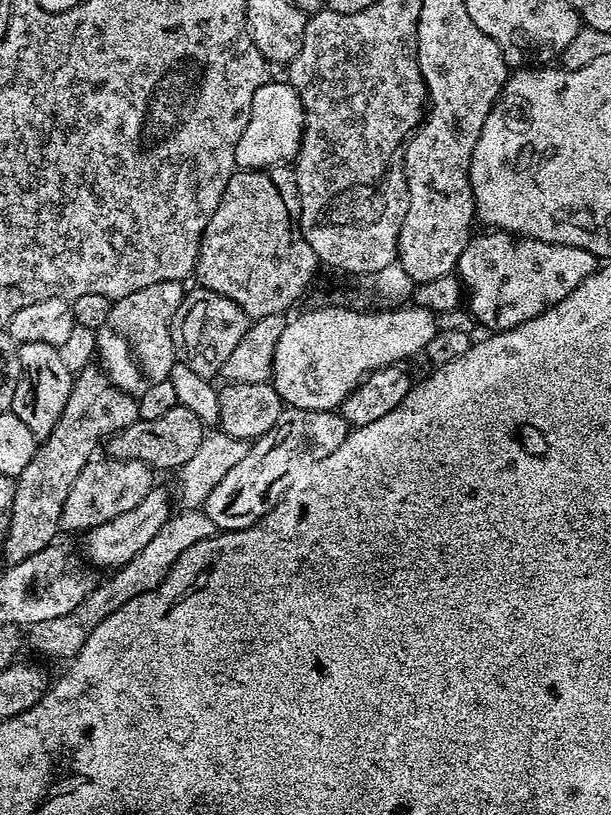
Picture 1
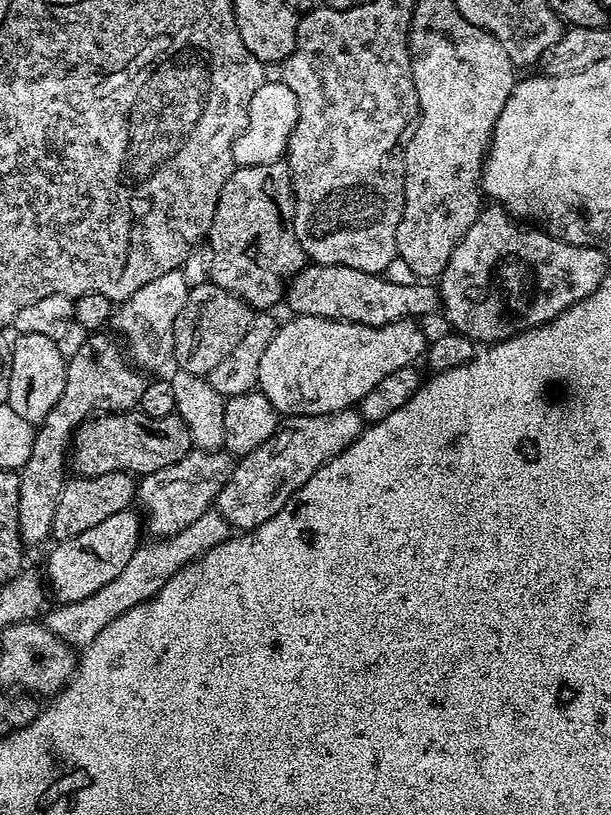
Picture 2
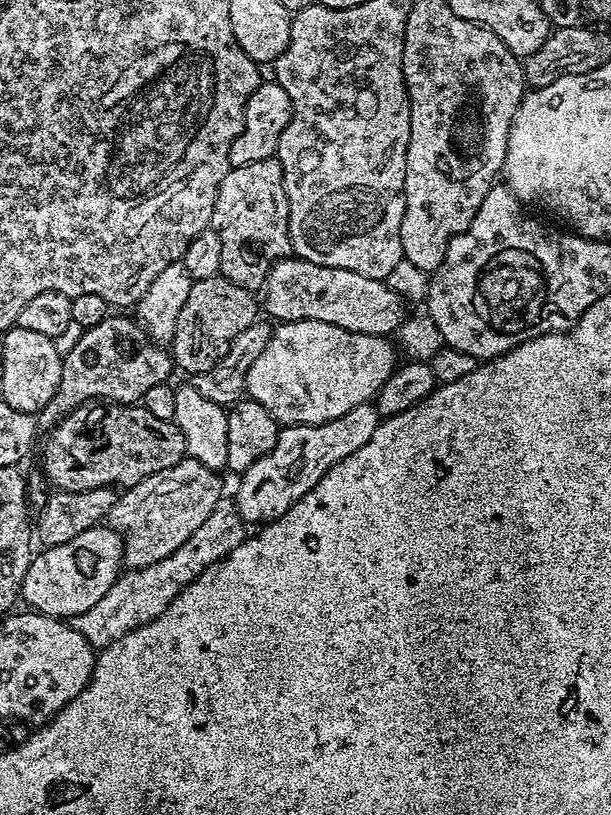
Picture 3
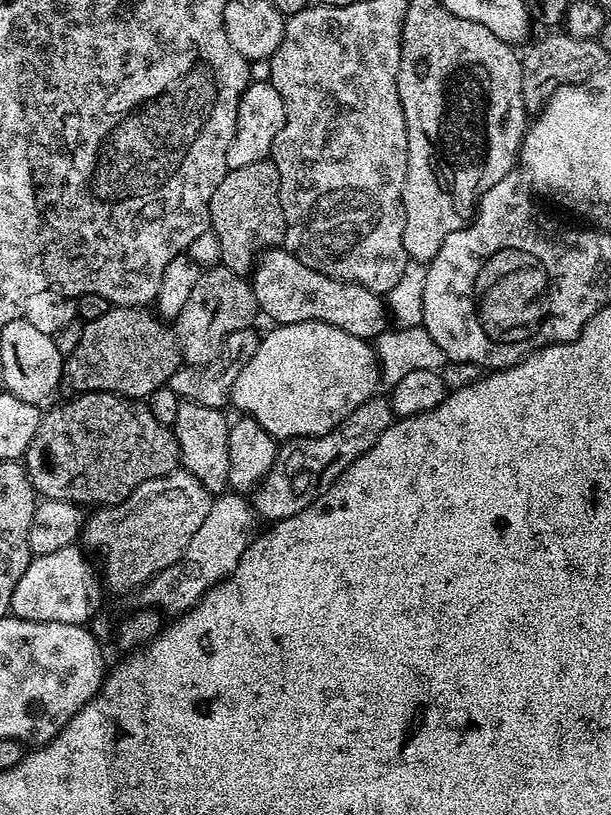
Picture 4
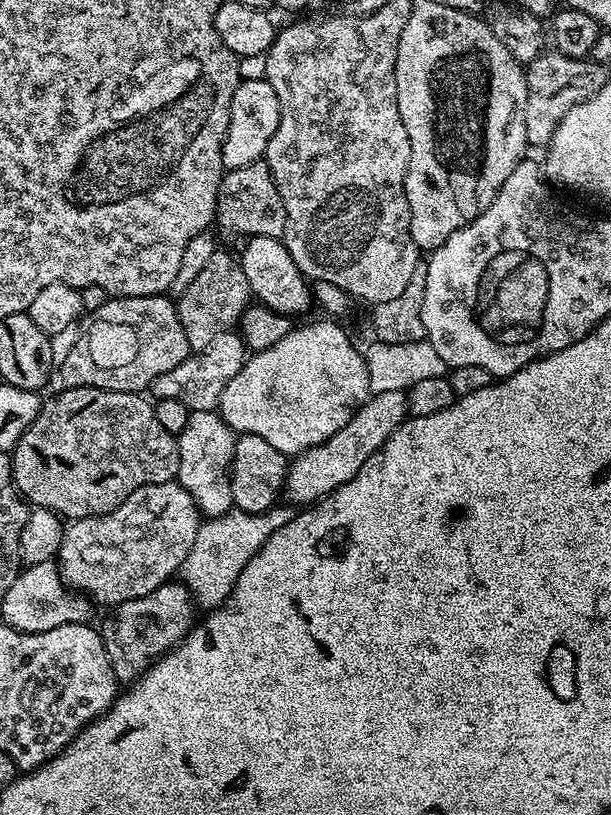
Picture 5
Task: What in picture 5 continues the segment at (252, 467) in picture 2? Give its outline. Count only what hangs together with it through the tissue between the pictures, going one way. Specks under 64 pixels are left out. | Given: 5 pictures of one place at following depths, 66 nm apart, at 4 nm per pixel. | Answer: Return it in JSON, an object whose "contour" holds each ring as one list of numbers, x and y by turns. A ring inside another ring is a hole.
{"contour":[[407,391,371,393,368,401,356,410,350,422,346,422,346,426,338,430,338,434,301,452,289,463,283,495,289,496,293,505,300,504,296,506,311,506,317,500,324,499,338,486,350,482,350,478,354,478,354,474,362,470,362,466,382,447,386,438,390,438,390,434,394,434,394,430,398,430,398,426,409,419,409,416]]}

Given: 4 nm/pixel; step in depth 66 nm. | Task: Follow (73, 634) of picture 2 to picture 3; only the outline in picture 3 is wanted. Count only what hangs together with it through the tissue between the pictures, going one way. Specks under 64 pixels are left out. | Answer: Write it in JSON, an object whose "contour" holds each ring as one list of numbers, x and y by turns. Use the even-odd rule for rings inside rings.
{"contour":[[228,498,221,499,211,511,206,522,202,523,202,526,199,526,198,530,195,530,194,534,190,535,190,538,186,539,186,542,183,542,182,546,179,546,178,550,174,550,169,557,162,558,160,562,154,562,153,565,148,565,145,568,121,571,114,586,110,586,110,590,106,590,106,595,95,606,90,606,90,610,86,610,85,613,78,614,70,620,72,628,78,630,82,634,82,638,86,638,86,642,92,644,93,649,99,650,110,646,110,642,114,642,130,630,158,618,158,614,162,614,162,610,166,610,166,606,170,606,170,602,174,602,174,598,186,585,194,582,210,566,226,559,246,539,244,528,246,529,246,522,240,517,240,511,236,509,235,503]]}

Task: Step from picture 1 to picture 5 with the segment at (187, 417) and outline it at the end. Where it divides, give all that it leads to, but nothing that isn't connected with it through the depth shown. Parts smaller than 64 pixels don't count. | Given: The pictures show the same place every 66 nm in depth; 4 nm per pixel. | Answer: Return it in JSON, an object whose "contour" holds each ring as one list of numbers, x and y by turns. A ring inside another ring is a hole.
{"contour":[[64,388,57,396,52,396,49,400,47,397,40,405,38,418,34,418,34,422,30,422,26,434,22,434,22,438,18,438,16,447,12,449,10,455,12,458,12,483,16,485,17,492,29,505,54,511,68,522,90,518,92,515,110,514,112,510,118,509,118,506,139,487,150,486,154,483,170,483,175,481,179,474,177,437,171,436,158,423,153,401,147,395,138,392,114,392,110,388]]}

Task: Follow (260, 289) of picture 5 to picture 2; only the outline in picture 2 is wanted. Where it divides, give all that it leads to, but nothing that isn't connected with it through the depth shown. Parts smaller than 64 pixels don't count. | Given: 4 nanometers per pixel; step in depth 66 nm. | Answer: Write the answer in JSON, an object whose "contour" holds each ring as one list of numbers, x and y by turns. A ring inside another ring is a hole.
{"contour":[[309,263,286,285,286,305,289,313,345,320,364,326,384,326,399,320,419,321,431,312,441,311,440,289,432,282,398,285,384,274,354,270,341,264]]}

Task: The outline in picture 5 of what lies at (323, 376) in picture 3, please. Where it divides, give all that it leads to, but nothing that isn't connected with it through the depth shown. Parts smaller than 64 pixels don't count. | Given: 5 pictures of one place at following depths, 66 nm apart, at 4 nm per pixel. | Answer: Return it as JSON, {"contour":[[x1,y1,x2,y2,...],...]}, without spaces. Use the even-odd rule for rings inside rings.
{"contour":[[323,319,304,324,301,328,300,325,293,326,286,338,278,338,274,346,261,352,252,352,242,370,238,370,238,374,226,382,218,413,234,433,258,434,258,438,266,438,274,450,295,458,338,434,338,430,350,422,356,410,368,401,371,388,365,353,352,345,351,338,336,325,339,323,335,319]]}

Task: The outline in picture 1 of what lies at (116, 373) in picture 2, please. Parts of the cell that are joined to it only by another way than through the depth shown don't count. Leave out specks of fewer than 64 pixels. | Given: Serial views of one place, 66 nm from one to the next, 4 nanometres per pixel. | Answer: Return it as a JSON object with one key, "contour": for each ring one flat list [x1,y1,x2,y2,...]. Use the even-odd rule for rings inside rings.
{"contour":[[87,366,75,373,70,398,66,398,58,426,50,430,46,439,37,443,34,458,30,458,30,466,26,466,26,470,15,477,12,517,2,542,9,565,26,562,30,554,38,554,55,541,52,539,56,532,61,531,63,503,70,493,71,484,77,481,79,472,93,459,95,452,92,451,99,444,101,447,105,438,139,419,137,397,116,388,99,367]]}

